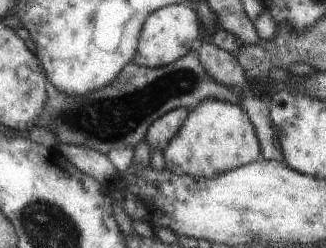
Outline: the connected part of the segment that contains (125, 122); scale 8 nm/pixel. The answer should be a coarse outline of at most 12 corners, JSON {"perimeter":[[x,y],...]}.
{"perimeter":[[195,54],[130,61],[67,96],[48,83],[34,127],[107,155],[135,149],[173,109],[241,105]]}

